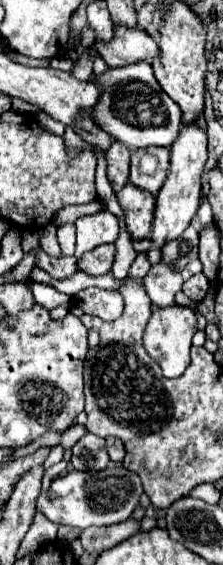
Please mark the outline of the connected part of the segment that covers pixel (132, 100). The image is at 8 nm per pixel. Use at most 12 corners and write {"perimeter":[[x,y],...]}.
{"perimeter":[[148,62],[102,90],[92,116],[130,148],[170,146],[182,112]]}

